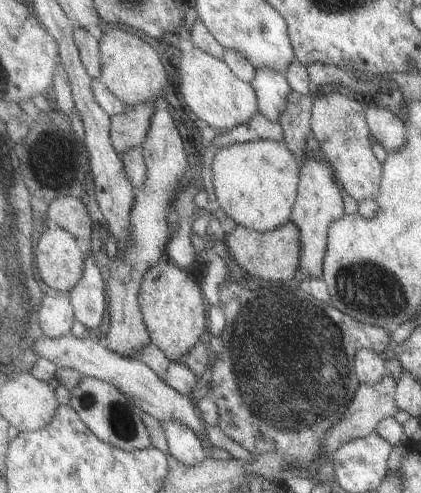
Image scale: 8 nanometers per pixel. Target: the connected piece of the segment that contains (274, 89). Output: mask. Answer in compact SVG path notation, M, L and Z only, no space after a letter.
M271 68L257 69L250 84L256 93L259 112L267 120L278 122L287 104L287 94L291 93L283 72L277 72Z

